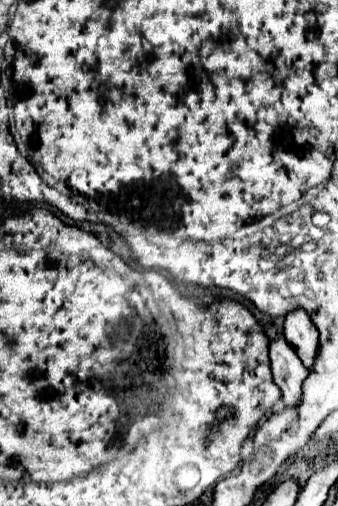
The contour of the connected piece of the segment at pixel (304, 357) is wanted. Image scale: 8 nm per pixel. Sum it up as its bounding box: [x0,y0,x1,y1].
[284,310,320,368]

